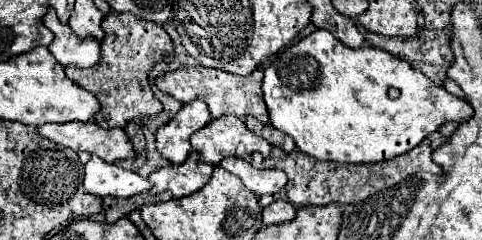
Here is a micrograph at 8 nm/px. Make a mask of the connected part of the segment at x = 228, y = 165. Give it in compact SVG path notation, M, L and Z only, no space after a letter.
M236 156L224 158L224 162L220 162L220 166L224 170L236 174L244 182L244 186L250 192L258 194L258 196L262 196L262 194L276 194L286 184L286 174L282 170L276 170L276 168L258 170L250 162L246 162L242 158L236 158Z

